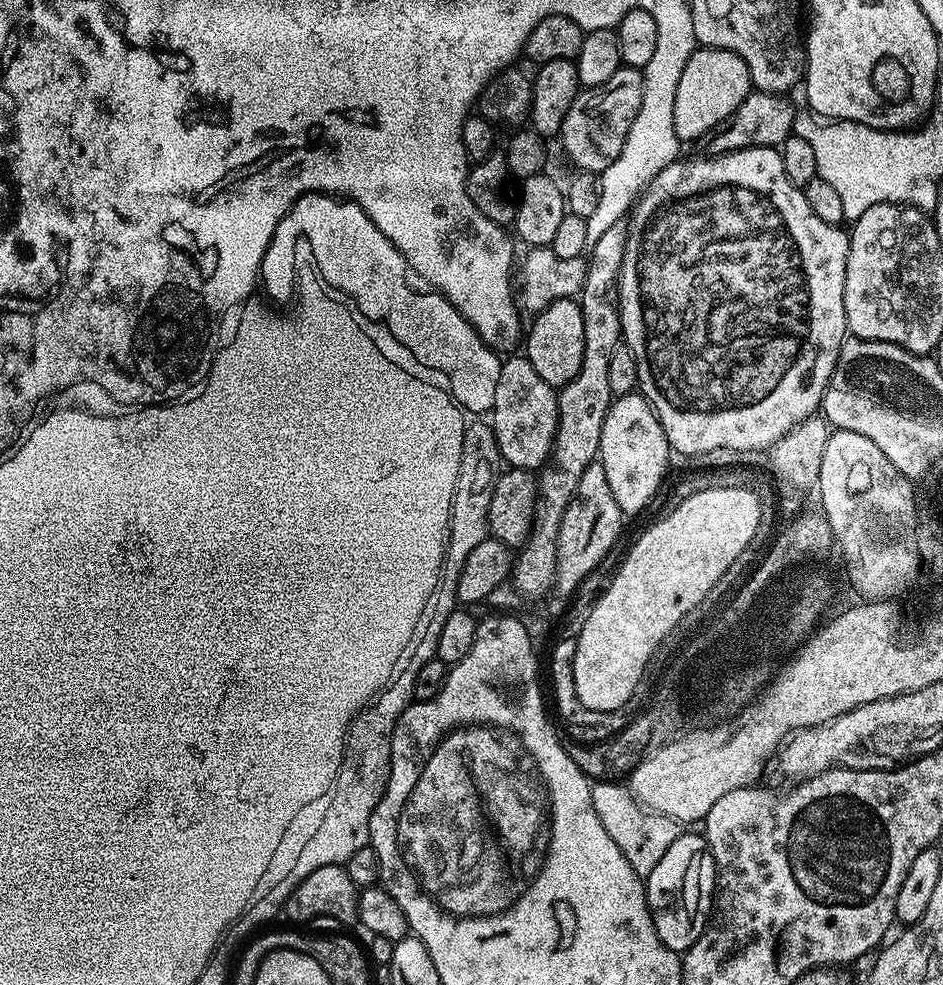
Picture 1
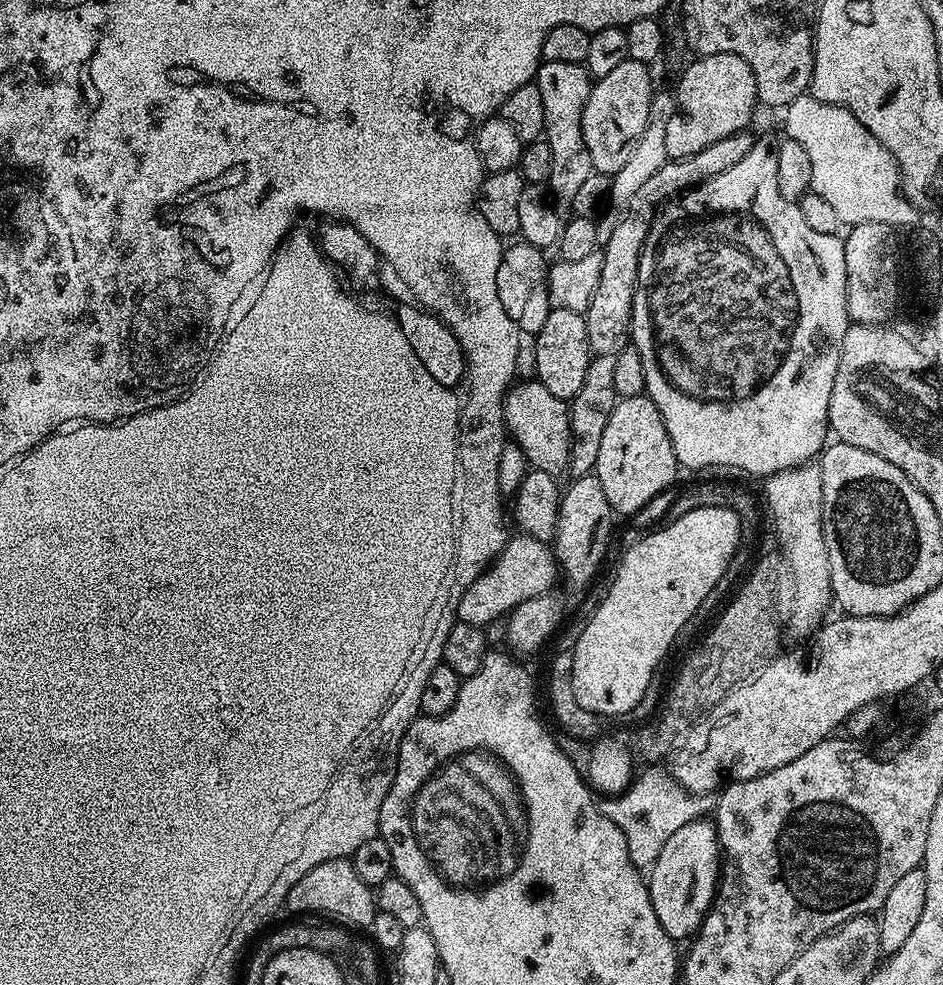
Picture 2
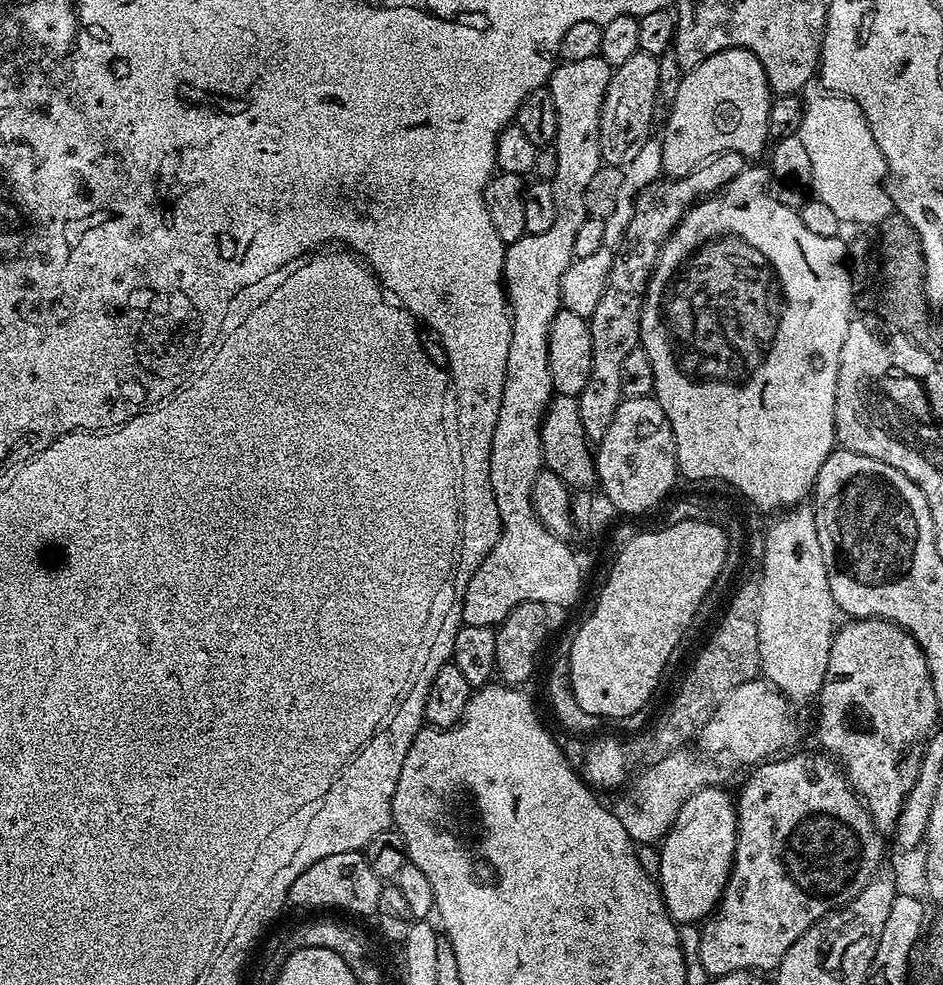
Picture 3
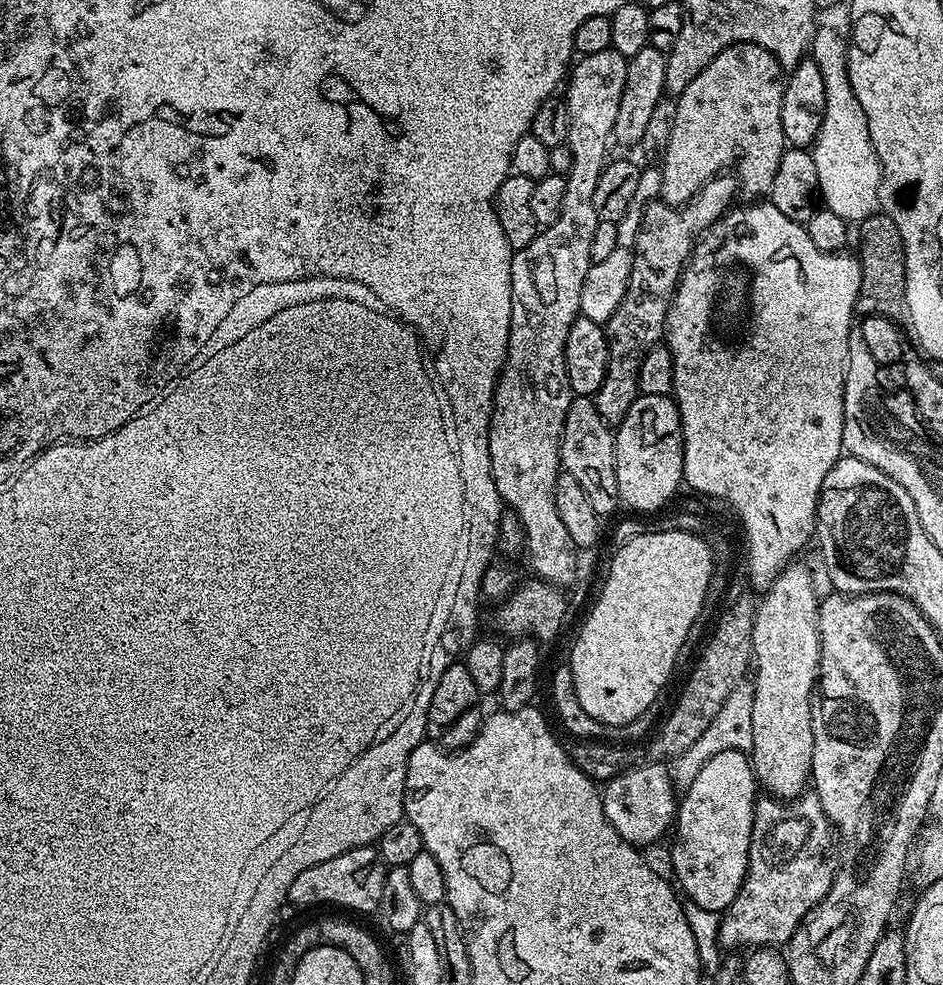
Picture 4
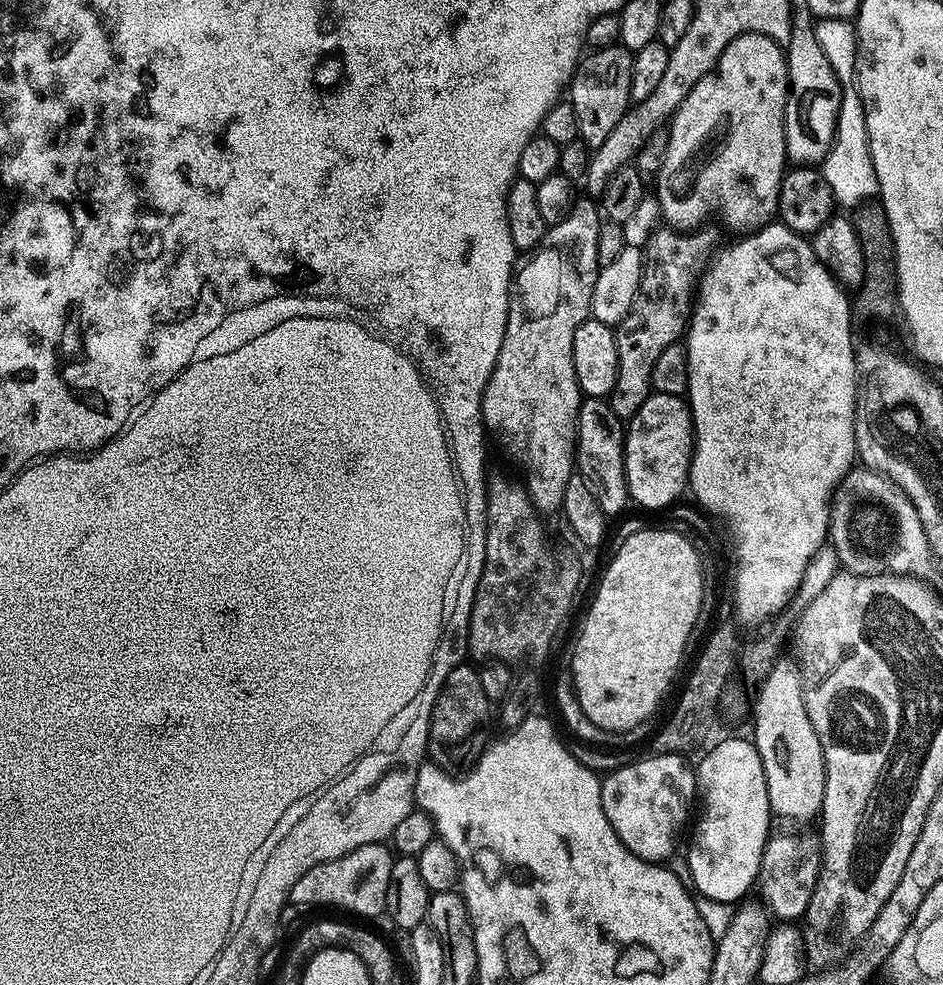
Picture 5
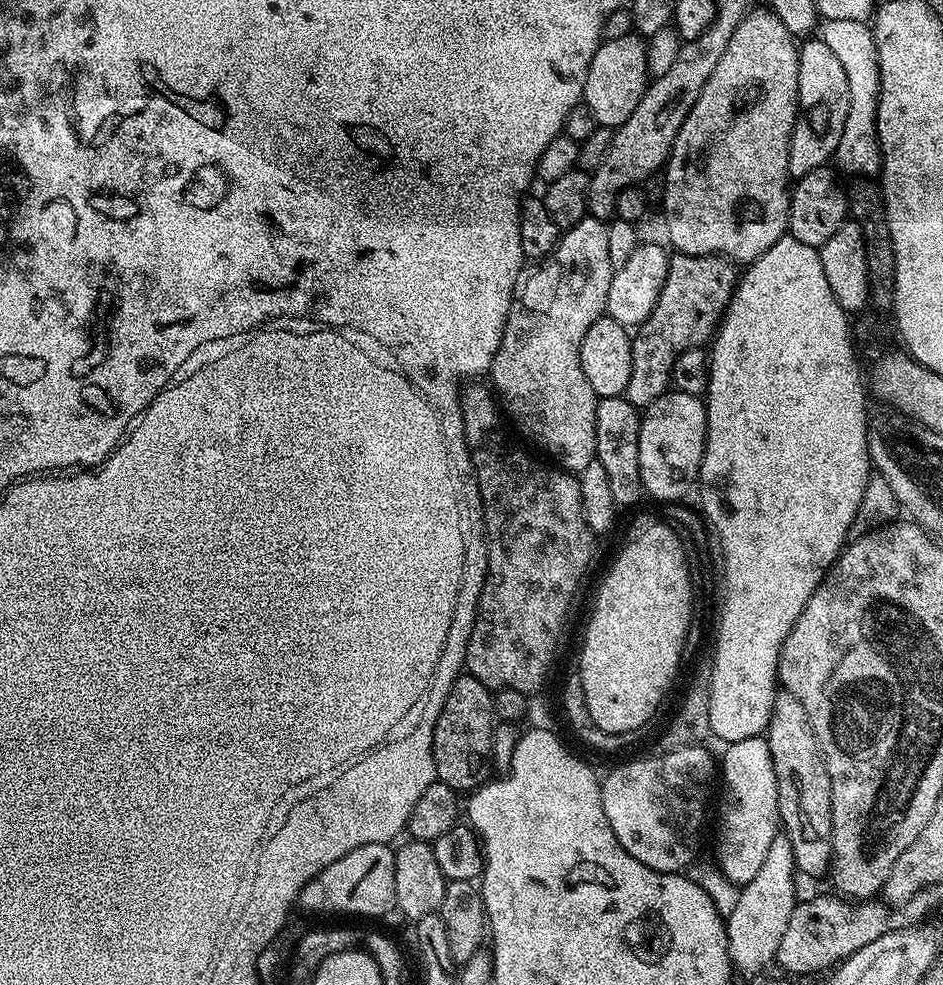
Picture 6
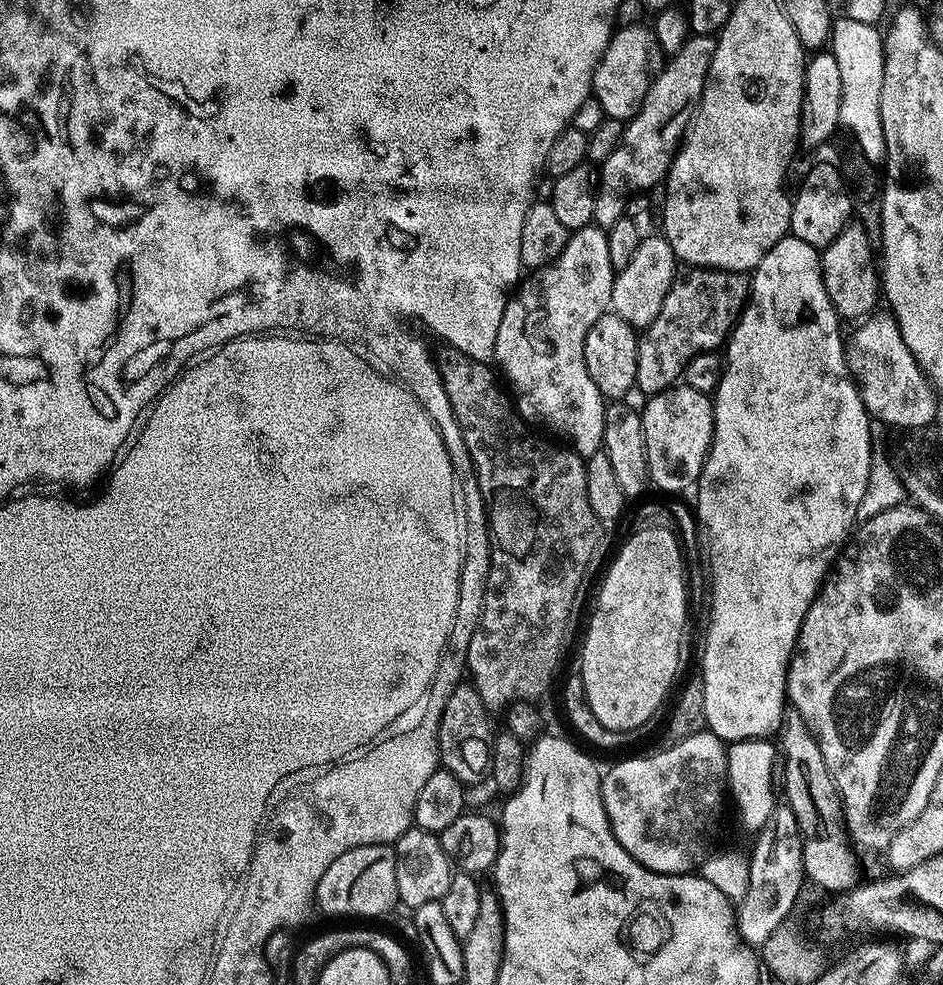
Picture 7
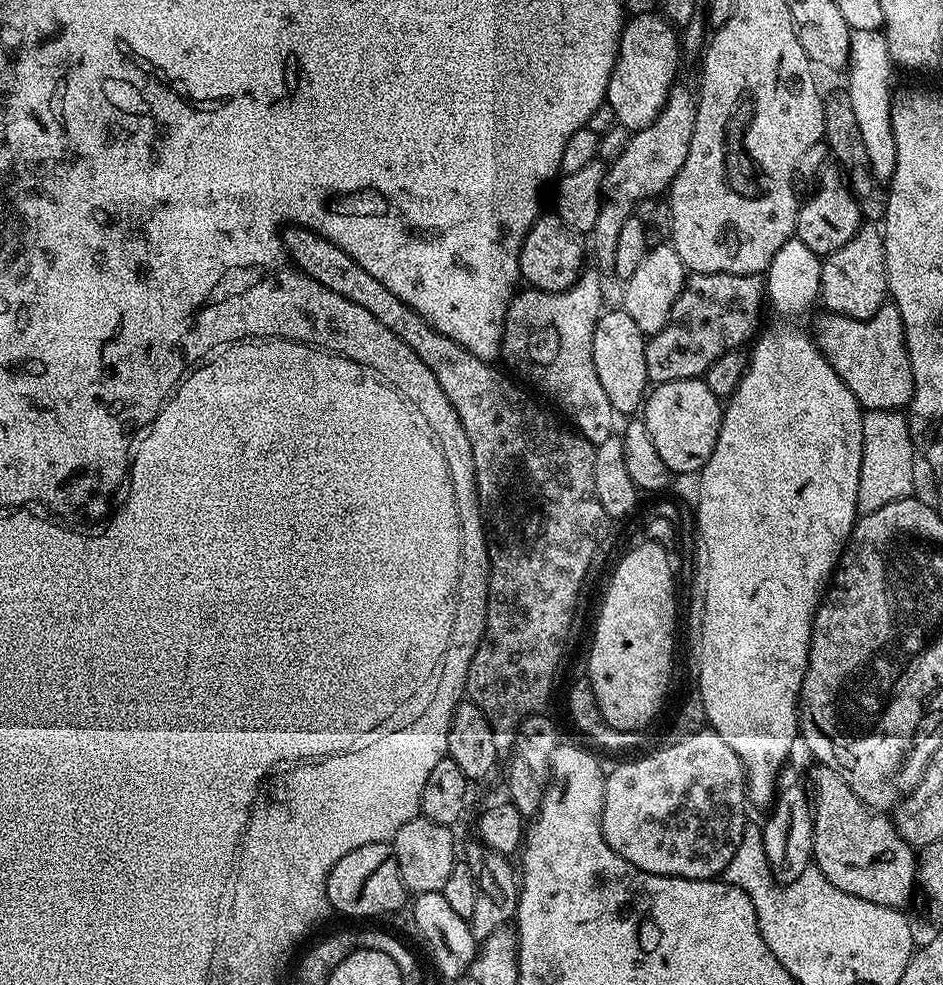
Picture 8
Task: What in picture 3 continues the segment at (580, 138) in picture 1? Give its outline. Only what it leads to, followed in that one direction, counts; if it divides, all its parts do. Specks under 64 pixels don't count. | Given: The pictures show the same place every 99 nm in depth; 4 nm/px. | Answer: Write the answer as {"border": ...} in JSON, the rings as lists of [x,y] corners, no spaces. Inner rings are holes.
{"border":[[[639,51],[613,71],[600,111],[600,158],[605,165],[626,166],[653,135],[658,70],[657,57]]]}

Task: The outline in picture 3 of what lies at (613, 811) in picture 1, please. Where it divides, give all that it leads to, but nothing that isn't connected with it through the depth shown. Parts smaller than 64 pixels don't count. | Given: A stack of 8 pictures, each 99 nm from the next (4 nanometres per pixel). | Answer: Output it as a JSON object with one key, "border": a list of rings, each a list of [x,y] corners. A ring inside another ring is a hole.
{"border":[[[692,750],[675,752],[662,758],[662,762],[654,762],[654,766],[644,769],[631,781],[630,787],[623,793],[625,796],[614,804],[618,822],[626,826],[626,834],[630,834],[630,838],[637,845],[655,845],[663,841],[684,803],[698,790],[711,788],[719,781],[716,779],[719,778],[720,772],[712,765],[715,763],[711,759],[701,758],[695,751],[688,751]]]}

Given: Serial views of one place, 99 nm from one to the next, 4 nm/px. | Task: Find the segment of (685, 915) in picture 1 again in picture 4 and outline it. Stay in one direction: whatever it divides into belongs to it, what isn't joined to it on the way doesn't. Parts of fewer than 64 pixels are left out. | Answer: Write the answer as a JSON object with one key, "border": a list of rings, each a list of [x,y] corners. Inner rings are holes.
{"border":[[[722,750],[722,754],[714,754],[714,758],[710,758],[702,770],[698,770],[698,778],[694,778],[694,782],[683,789],[674,821],[676,841],[672,844],[672,872],[676,875],[675,883],[679,891],[685,897],[688,895],[695,907],[720,914],[734,902],[748,869],[757,799],[758,781],[756,773],[752,771],[751,759],[738,750]]]}

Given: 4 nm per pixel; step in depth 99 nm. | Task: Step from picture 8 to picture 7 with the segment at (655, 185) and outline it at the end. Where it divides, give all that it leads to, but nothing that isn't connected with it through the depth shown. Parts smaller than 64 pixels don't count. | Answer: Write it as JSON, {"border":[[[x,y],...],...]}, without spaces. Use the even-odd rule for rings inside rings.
{"border":[[[689,35],[682,50],[671,53],[669,60],[672,61],[653,75],[646,98],[636,115],[625,123],[624,133],[614,154],[599,165],[592,215],[596,227],[605,230],[612,228],[614,222],[625,215],[631,198],[639,197],[656,184],[664,183],[676,150],[700,105],[715,49],[716,36]]]}

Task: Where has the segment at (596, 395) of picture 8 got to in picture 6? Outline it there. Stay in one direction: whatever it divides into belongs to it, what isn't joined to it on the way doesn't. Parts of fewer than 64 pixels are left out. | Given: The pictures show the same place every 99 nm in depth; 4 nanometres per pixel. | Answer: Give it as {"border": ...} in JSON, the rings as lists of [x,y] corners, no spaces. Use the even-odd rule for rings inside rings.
{"border":[[[584,215],[573,228],[561,235],[555,250],[539,261],[529,276],[527,273],[523,277],[514,293],[514,303],[506,318],[502,342],[490,362],[490,384],[507,419],[516,423],[517,430],[526,439],[541,444],[556,459],[553,461],[559,467],[573,474],[586,470],[586,466],[590,466],[590,462],[596,458],[594,414],[598,398],[594,390],[590,390],[586,374],[582,374],[580,343],[586,336],[586,330],[598,317],[605,315],[608,307],[614,269],[610,253],[606,251],[607,229],[605,221]]]}

